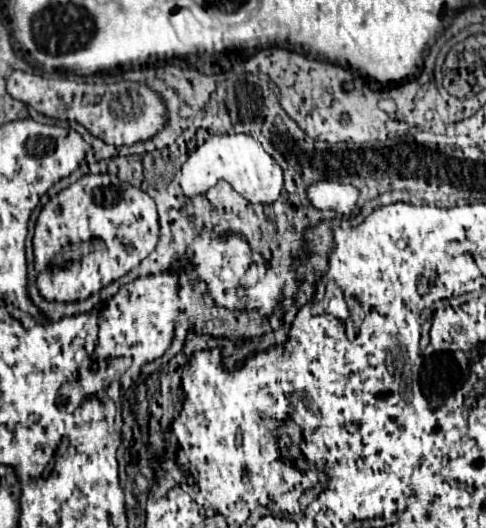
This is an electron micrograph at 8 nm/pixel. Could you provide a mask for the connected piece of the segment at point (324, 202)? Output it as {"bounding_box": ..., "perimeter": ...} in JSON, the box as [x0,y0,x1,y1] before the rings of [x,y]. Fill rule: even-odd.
{"bounding_box":[307,179,359,217],"perimeter":[[[321,179],[307,188],[307,196],[315,209],[335,211],[343,217],[355,213],[359,195],[359,187],[333,179]]]}

